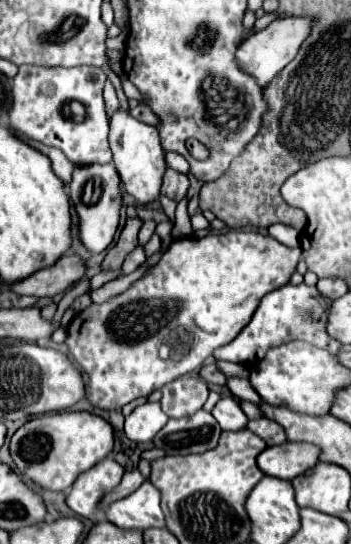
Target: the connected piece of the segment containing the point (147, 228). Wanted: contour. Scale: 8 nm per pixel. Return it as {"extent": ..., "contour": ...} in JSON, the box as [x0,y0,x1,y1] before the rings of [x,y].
{"extent":[138,220,156,246],"contour":[[[153,220],[144,222],[138,235],[138,245],[145,246],[155,232],[156,223]]]}

